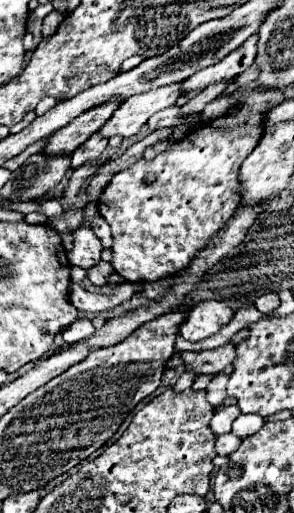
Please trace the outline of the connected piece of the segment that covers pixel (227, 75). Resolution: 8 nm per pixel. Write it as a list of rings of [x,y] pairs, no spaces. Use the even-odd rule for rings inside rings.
[[[252,34],[240,48],[236,48],[234,52],[230,52],[218,64],[210,66],[206,70],[200,70],[196,76],[190,76],[184,82],[184,88],[188,88],[188,94],[206,88],[212,82],[232,80],[238,74],[242,74],[248,66],[252,66],[254,58],[256,58],[256,42],[258,42],[258,34]]]

